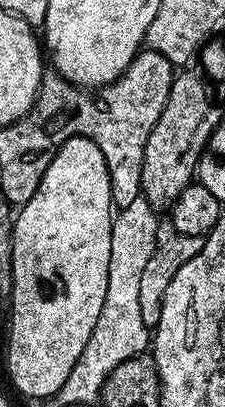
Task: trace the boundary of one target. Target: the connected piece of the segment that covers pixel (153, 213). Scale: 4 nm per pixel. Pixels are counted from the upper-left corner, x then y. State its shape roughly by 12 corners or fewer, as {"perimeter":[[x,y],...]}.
{"perimeter":[[142,197],[113,217],[105,319],[113,347],[142,354],[151,329],[139,281],[159,244],[158,208]]}

